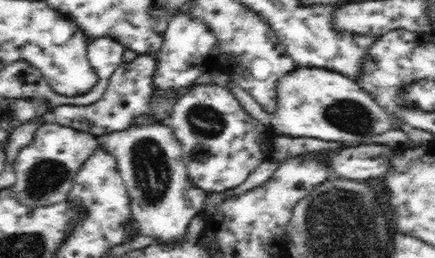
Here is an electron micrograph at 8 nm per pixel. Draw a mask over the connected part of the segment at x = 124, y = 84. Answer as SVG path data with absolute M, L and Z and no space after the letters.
M138 54L134 60L119 64L111 74L108 86L98 102L89 106L59 106L51 113L52 121L98 138L109 134L109 132L125 130L133 124L134 118L139 115L151 116L158 122L168 122L176 100L191 87L197 85L198 81L188 85L187 88L167 90L165 96L158 96L153 86L156 66L157 61L151 54Z

